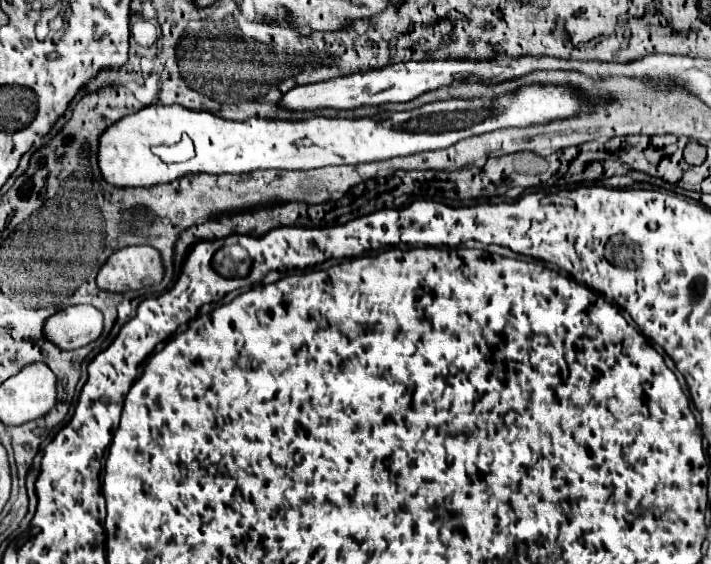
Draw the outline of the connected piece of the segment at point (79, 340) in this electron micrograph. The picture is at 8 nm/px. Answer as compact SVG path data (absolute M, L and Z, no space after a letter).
M69 306L45 322L47 340L61 350L73 350L95 342L103 332L103 314L95 306Z

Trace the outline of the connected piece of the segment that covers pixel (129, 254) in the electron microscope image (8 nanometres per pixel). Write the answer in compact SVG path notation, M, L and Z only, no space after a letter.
M127 246L107 258L97 276L97 286L109 292L141 290L143 286L161 284L165 268L161 254L153 254L153 246Z

